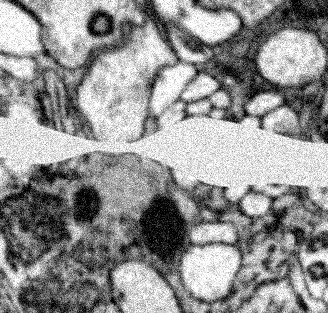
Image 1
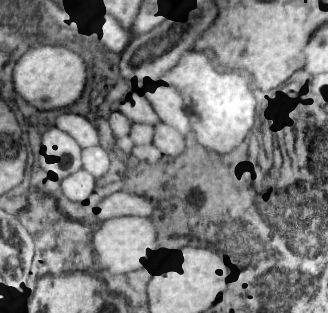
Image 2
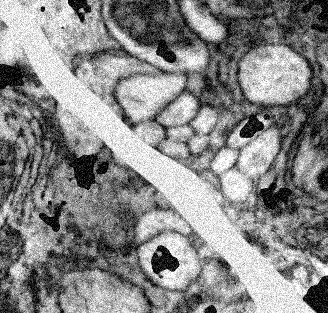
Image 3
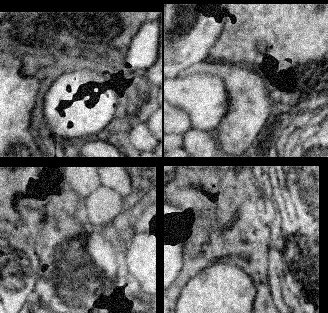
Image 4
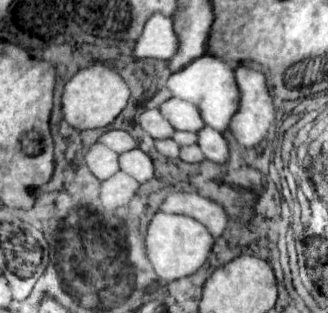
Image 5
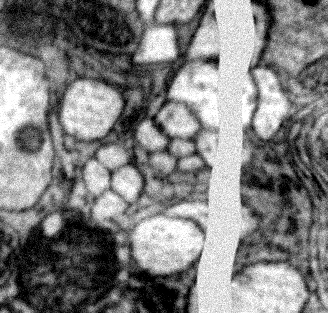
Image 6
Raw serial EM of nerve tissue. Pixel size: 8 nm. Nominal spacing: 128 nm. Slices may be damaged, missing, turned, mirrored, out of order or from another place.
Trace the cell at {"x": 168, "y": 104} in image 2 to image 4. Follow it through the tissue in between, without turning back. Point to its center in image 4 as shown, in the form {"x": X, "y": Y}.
{"x": 203, "y": 96}

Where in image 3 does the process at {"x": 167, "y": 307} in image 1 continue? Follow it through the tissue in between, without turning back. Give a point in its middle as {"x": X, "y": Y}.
{"x": 107, "y": 309}

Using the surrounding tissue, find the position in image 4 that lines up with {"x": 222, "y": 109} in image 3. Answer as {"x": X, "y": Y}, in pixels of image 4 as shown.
{"x": 117, "y": 126}

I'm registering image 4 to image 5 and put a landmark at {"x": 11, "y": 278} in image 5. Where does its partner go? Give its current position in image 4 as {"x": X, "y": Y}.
{"x": 2, "y": 296}

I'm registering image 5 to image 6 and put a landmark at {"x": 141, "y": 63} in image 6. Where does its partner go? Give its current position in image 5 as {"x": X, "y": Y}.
{"x": 153, "y": 56}

